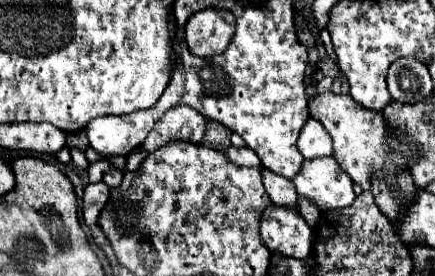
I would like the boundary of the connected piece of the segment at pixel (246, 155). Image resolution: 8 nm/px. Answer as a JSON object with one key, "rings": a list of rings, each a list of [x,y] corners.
{"rings":[[[229,147],[229,149],[225,151],[225,155],[227,155],[227,159],[229,159],[231,163],[235,163],[235,165],[251,165],[251,167],[261,165],[261,161],[259,161],[259,157],[257,157],[257,153],[255,153],[253,149]]]}

